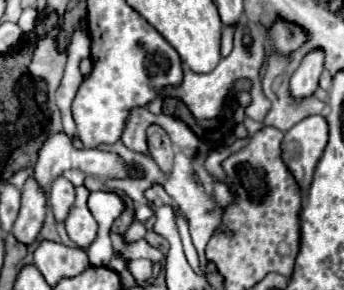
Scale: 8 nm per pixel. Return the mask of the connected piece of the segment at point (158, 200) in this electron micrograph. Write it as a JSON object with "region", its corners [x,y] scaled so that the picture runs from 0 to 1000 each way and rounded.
{"region":[[[445,638],[422,662],[422,679],[451,710],[497,707],[506,710],[506,697],[497,679],[480,662],[468,638]]]}

